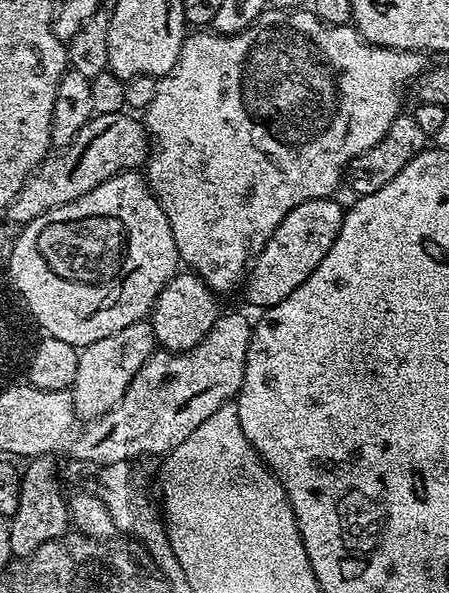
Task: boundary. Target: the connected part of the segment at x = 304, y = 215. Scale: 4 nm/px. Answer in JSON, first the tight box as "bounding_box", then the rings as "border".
{"bounding_box":[250,198,345,284],"border":[[[329,198],[301,202],[301,206],[289,210],[281,226],[273,230],[273,238],[265,242],[250,265],[250,269],[255,272],[255,280],[276,280],[278,284],[287,284],[291,280],[305,282],[305,278],[309,278],[309,274],[321,266],[321,258],[329,254],[329,246],[333,246],[341,230],[344,215],[345,209]]]}

